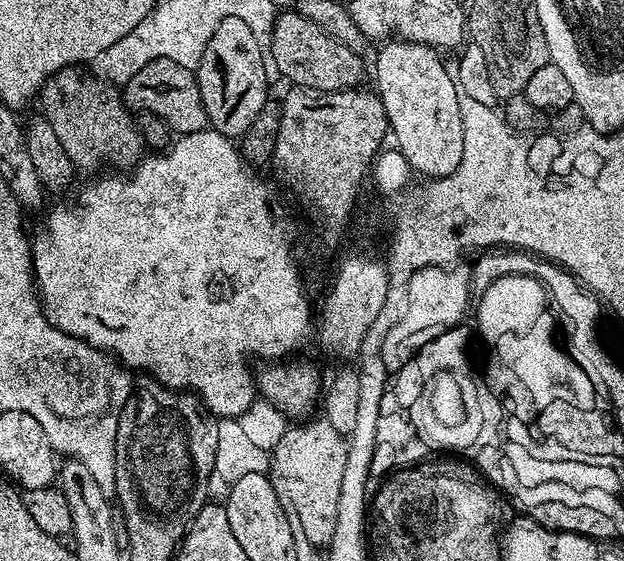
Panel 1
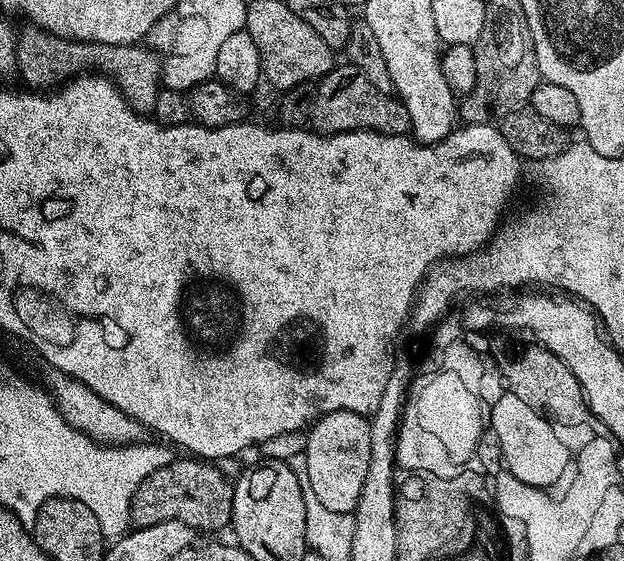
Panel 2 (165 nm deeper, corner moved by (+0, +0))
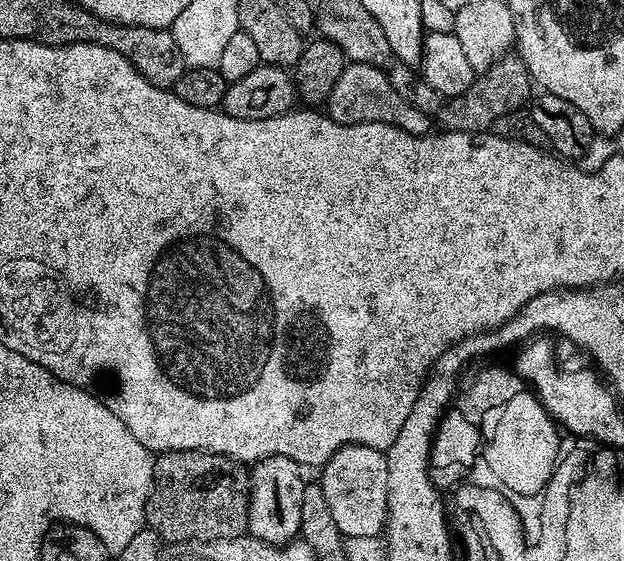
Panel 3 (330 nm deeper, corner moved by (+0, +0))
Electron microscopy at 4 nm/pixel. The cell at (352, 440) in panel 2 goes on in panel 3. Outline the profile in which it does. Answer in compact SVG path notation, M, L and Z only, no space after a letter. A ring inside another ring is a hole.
M347 444L338 449L319 469L318 483L326 496L326 506L334 517L334 526L350 538L380 536L388 522L386 455L365 444Z

